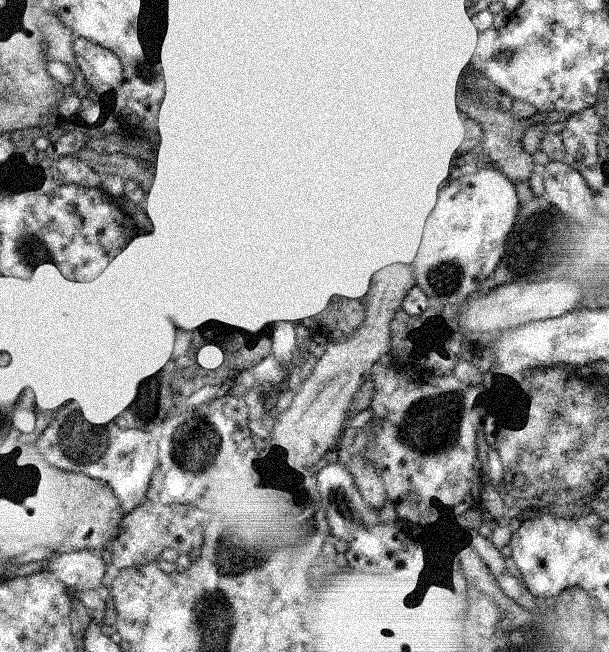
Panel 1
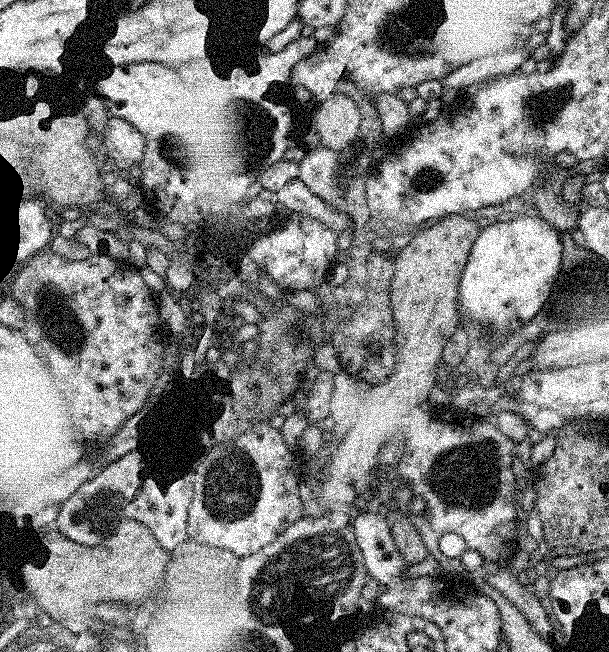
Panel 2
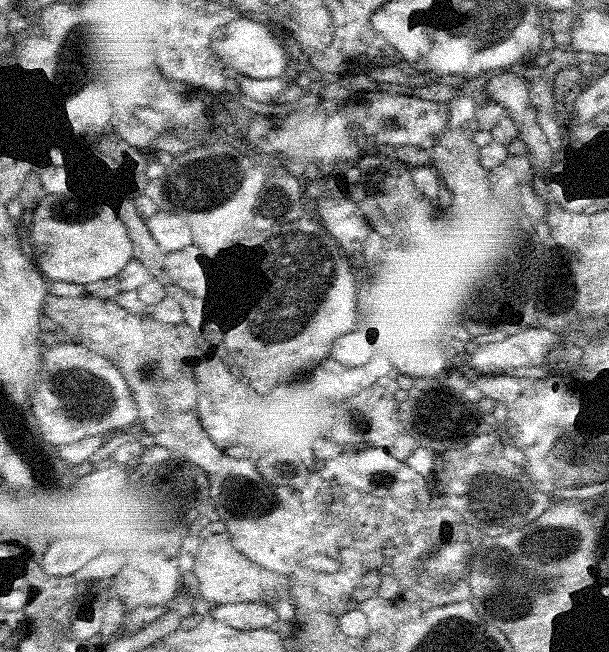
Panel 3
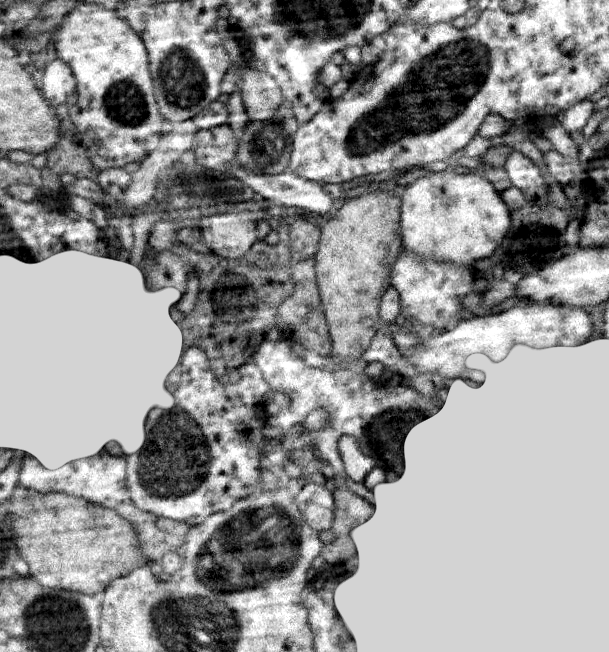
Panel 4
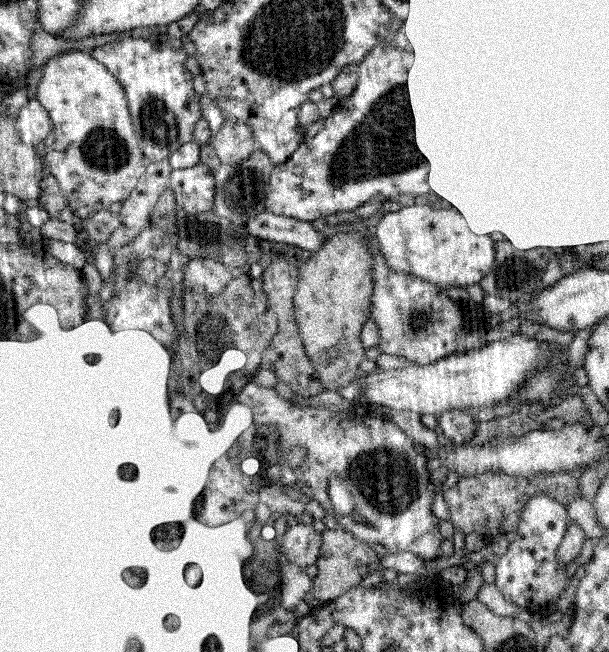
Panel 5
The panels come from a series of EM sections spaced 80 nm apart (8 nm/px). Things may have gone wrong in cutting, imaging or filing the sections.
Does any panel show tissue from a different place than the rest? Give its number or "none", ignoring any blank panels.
3

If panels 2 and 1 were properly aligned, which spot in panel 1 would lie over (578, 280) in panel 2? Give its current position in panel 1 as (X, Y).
(536, 232)

